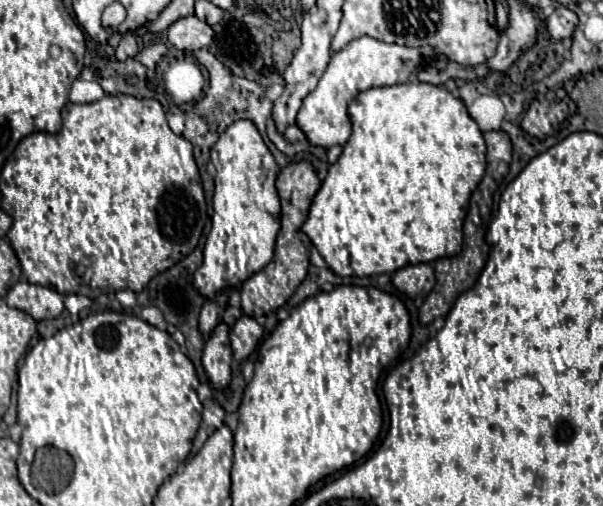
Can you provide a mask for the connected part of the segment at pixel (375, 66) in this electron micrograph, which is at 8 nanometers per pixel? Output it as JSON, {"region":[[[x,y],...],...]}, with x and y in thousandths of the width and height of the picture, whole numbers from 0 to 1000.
{"region":[[[597,73],[580,81],[570,97],[557,101],[527,164],[527,172],[504,192],[504,204],[491,227],[491,247],[501,255],[514,287],[521,291],[557,291],[570,287],[580,271],[580,235],[574,227],[577,204],[600,180],[633,168],[657,168],[667,160],[677,160],[687,144],[687,136],[703,121],[716,113],[716,101],[633,85],[614,73]]]}

